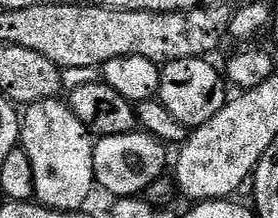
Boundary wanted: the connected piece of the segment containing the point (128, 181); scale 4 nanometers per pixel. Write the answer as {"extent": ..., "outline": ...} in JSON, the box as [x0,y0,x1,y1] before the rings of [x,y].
{"extent":[94,130,170,198],"outline":[[[135,130],[132,132],[120,132],[117,136],[101,135],[95,141],[94,170],[96,171],[96,184],[104,187],[106,191],[113,192],[116,198],[136,198],[159,178],[170,164],[170,152],[168,156],[166,144],[147,130]]]}

